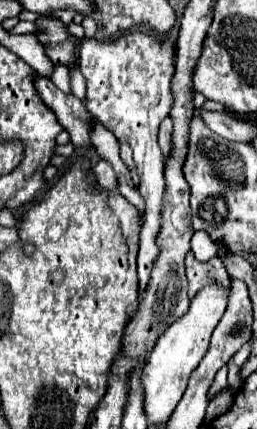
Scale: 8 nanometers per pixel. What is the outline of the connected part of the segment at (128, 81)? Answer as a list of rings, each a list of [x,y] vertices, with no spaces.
[[[129,30],[117,38],[97,40],[83,38],[81,42],[81,74],[87,80],[87,108],[89,112],[111,130],[117,140],[129,142],[133,148],[135,170],[141,178],[139,192],[145,198],[143,230],[139,242],[137,270],[139,270],[139,292],[147,286],[151,278],[151,268],[155,266],[155,256],[159,256],[159,246],[155,244],[161,224],[163,210],[163,160],[157,144],[159,124],[169,116],[173,106],[171,80],[175,74],[175,44],[169,36],[149,34],[141,30]]]

